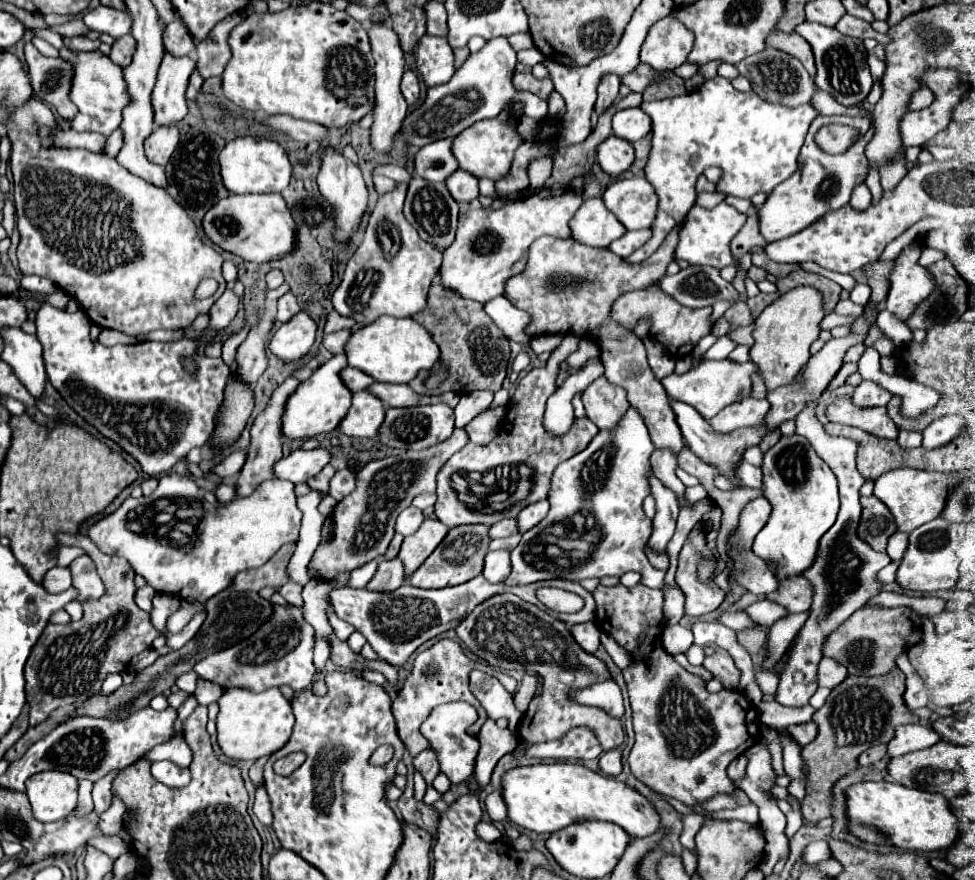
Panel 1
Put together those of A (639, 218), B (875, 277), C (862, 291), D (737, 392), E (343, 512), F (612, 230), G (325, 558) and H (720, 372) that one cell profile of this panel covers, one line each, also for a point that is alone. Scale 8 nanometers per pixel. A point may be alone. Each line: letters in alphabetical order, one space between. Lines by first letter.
A
B
C
D H
E G
F

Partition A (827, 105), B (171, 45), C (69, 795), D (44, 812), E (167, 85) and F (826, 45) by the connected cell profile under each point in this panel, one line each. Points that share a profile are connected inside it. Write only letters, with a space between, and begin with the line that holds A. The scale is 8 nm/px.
A
B
C D
E
F

